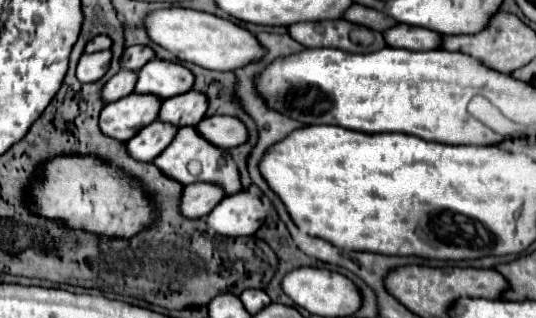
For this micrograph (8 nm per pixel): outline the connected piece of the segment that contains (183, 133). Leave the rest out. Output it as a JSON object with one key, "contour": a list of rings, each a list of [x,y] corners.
{"contour":[[[195,126],[179,128],[173,142],[153,160],[153,164],[165,176],[181,182],[183,186],[189,186],[193,182],[213,182],[213,184],[221,184],[227,194],[235,194],[243,188],[241,178],[239,178],[239,170],[237,170],[235,160],[231,158],[231,154],[229,152],[223,154],[223,148],[217,148],[215,144],[209,144],[209,140],[201,140],[201,136],[197,136]]]}

